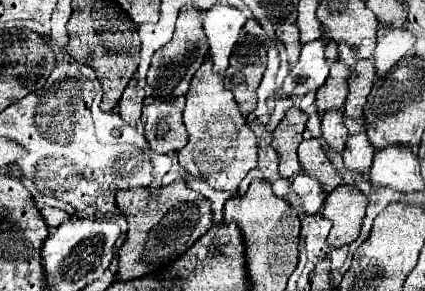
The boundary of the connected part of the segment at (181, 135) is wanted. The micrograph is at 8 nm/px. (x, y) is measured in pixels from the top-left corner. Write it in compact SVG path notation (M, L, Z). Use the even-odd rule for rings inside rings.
M145 98L141 122L145 128L145 138L149 140L153 152L179 152L187 144L189 136L183 126L181 110L171 102Z

